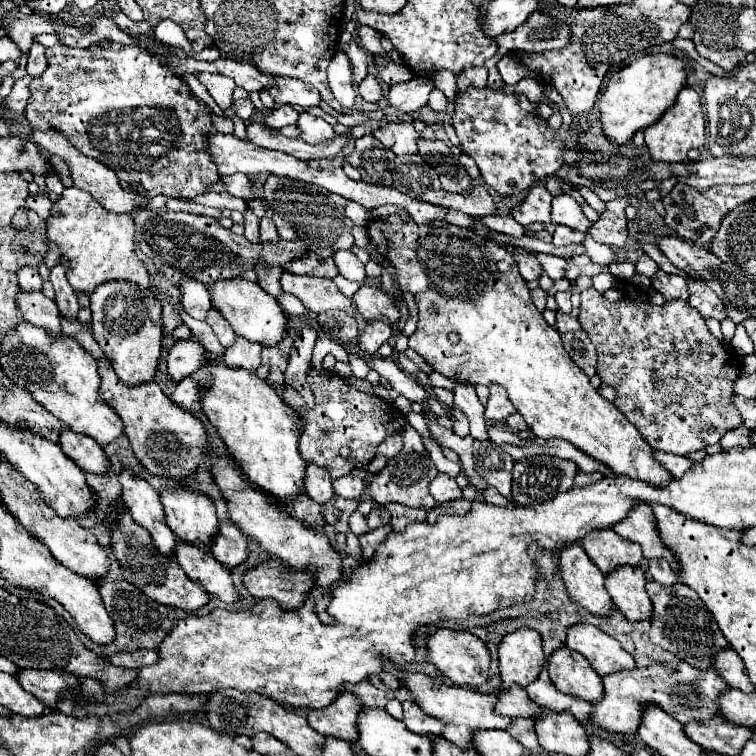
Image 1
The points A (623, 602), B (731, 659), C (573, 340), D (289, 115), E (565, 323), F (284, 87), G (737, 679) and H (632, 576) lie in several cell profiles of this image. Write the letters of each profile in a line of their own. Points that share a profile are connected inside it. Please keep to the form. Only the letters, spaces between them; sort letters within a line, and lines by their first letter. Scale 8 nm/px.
A H
B G
C
D
E
F

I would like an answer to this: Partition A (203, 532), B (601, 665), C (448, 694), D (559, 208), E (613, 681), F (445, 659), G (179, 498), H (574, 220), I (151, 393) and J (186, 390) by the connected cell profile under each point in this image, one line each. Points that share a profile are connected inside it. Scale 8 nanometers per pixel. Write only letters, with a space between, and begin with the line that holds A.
A G
B
C
D H
E
F
I
J

